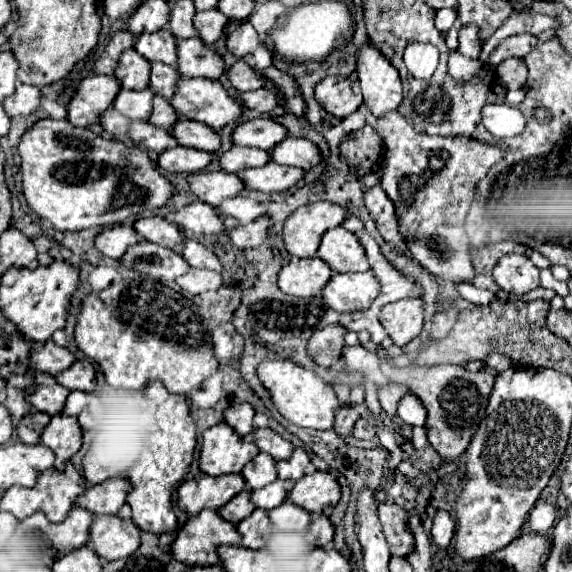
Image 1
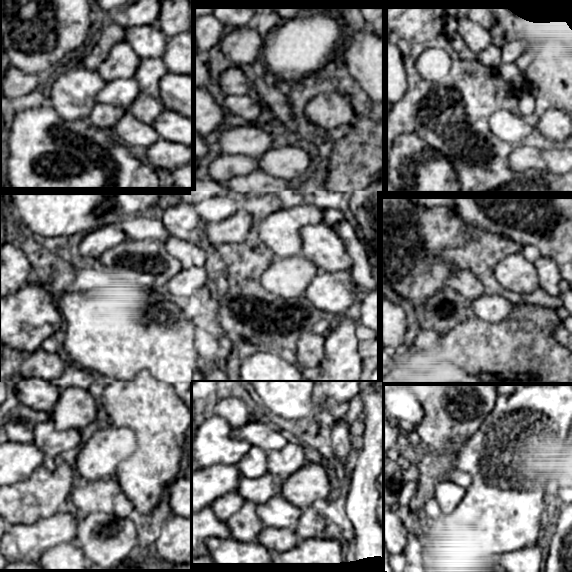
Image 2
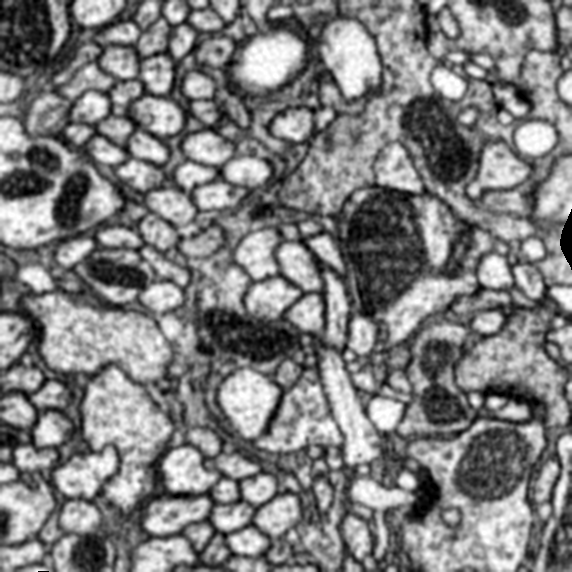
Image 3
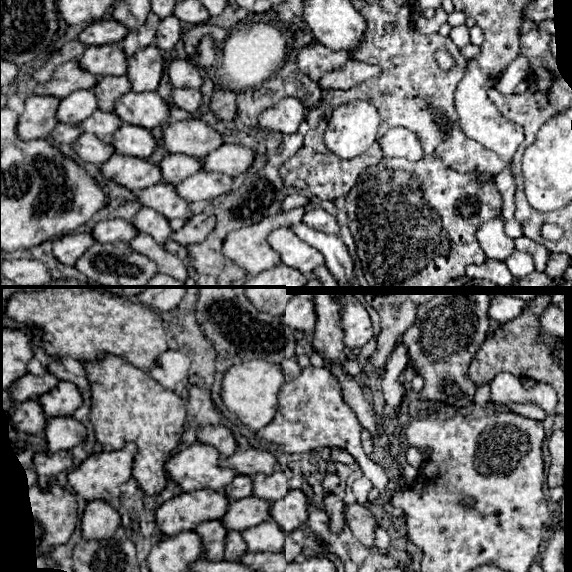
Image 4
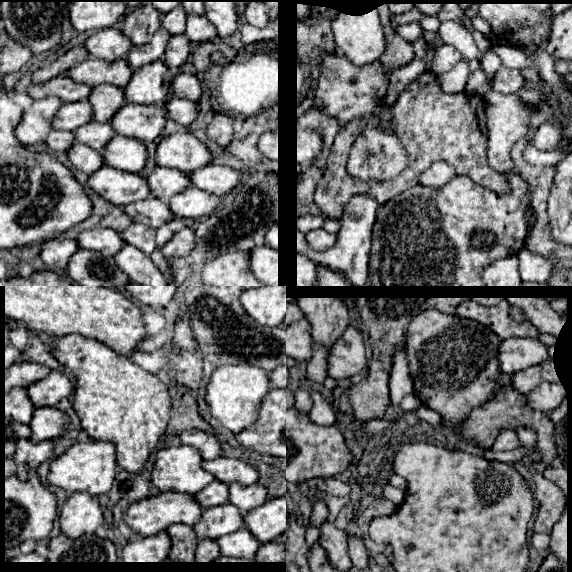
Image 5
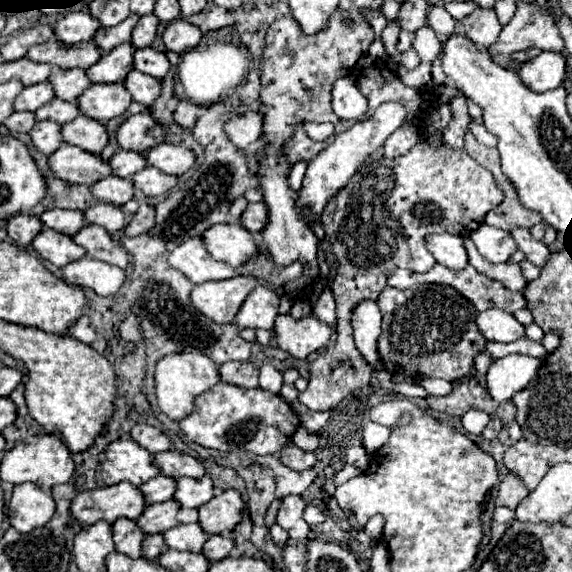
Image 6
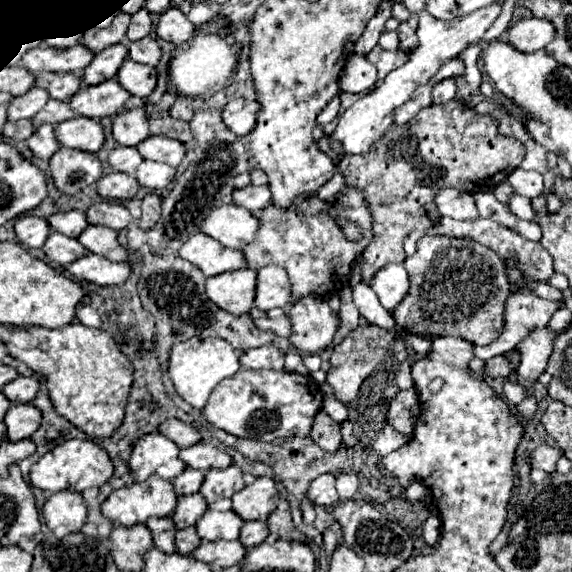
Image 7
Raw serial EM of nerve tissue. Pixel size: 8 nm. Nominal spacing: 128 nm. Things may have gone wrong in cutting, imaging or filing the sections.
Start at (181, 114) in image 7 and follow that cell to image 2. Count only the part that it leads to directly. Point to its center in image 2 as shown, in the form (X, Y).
(278, 104)

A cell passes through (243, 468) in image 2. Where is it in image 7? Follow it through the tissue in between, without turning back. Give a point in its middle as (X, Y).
(190, 483)

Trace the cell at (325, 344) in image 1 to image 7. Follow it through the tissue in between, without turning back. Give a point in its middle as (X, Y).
(271, 358)

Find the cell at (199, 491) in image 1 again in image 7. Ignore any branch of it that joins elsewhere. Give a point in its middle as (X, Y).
(133, 505)

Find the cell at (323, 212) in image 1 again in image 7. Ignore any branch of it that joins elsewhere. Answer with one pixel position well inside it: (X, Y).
(208, 255)

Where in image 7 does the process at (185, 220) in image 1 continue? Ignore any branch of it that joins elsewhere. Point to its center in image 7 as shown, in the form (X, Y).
(117, 217)

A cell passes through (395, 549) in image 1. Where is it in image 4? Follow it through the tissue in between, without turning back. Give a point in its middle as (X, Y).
(361, 521)

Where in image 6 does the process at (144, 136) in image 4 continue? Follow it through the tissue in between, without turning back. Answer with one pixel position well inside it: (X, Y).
(91, 135)

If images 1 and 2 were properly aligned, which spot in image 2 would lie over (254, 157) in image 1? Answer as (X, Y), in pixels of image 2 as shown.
(259, 166)

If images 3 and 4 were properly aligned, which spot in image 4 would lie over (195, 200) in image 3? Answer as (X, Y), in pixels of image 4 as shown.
(200, 192)

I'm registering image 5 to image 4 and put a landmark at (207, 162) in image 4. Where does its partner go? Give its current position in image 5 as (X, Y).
(212, 180)

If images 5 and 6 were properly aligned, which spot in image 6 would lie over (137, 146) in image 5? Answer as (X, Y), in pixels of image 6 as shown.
(112, 126)

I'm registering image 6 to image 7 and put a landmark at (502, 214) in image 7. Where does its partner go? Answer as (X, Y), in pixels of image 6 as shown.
(484, 251)

